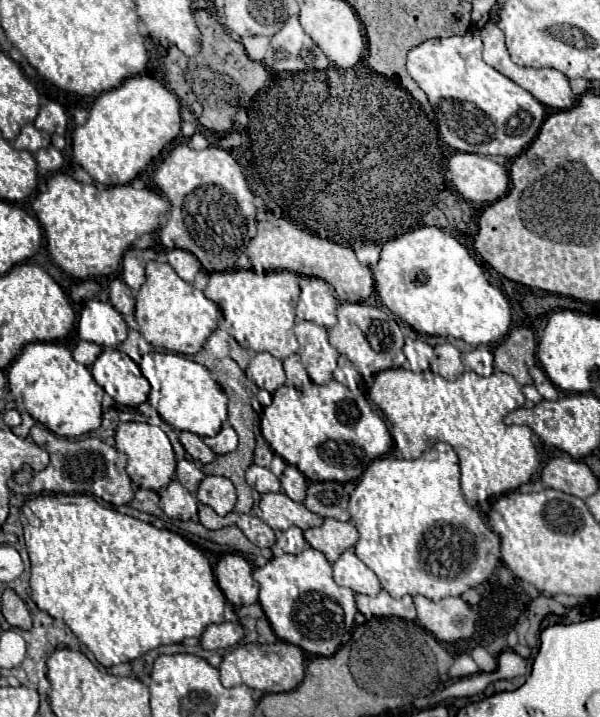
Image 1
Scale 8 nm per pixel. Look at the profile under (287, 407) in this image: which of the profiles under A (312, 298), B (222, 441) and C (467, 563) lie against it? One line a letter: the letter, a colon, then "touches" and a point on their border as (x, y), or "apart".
A: apart
B: apart
C: touches (369, 464)

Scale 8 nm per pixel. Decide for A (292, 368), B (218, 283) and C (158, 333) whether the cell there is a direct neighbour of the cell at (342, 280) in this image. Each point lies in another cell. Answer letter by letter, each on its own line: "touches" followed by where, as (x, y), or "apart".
A: apart
B: touches (276, 270)
C: apart

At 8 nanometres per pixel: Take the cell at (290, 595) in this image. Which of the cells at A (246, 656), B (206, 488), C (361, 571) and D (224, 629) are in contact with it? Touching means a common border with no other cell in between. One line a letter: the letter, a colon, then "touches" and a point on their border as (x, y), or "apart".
A: touches (295, 645)
B: apart
C: touches (337, 583)
D: apart

